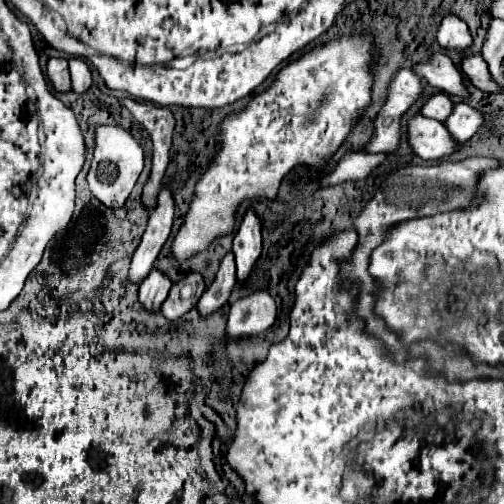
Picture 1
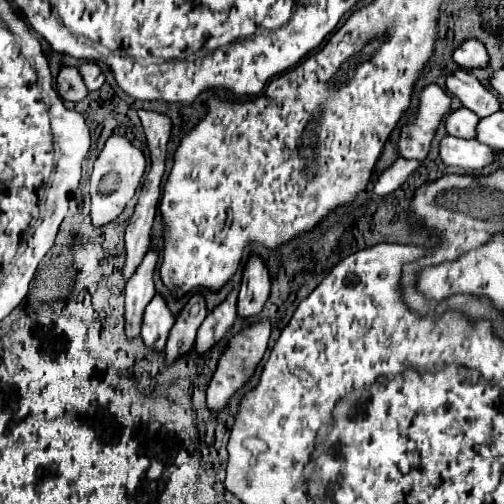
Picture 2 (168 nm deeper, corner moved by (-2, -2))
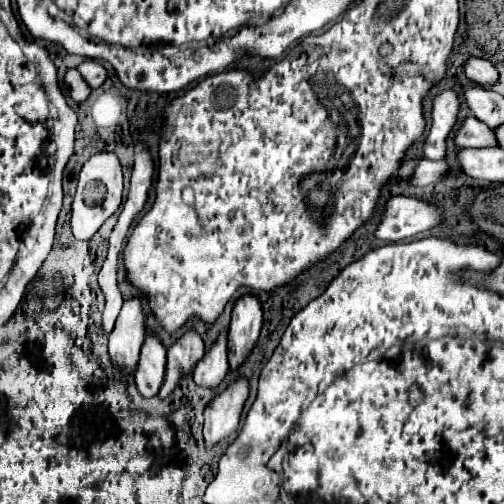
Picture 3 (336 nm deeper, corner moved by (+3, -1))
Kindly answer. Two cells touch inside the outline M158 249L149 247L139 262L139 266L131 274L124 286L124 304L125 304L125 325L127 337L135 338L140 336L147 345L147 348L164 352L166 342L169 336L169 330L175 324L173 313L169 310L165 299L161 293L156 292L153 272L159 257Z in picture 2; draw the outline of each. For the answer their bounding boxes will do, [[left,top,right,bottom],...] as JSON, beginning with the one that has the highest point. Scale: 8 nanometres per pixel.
[[124,247,159,337],[140,292,175,352]]

